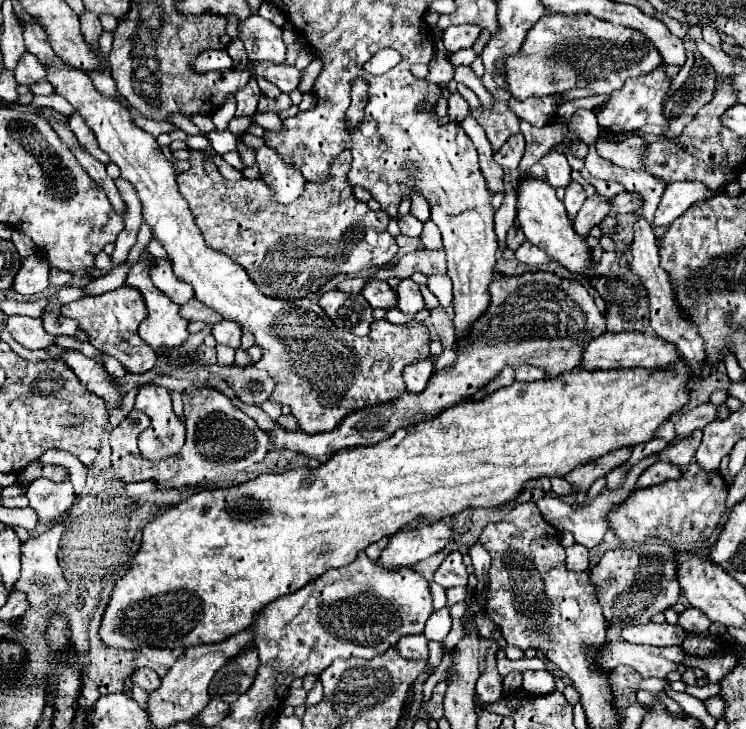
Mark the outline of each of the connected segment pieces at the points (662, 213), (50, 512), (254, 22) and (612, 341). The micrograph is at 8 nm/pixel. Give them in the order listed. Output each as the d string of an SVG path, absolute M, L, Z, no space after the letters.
M672 182L666 186L656 208L654 226L668 226L676 216L682 216L694 202L712 198L708 188L700 182Z
M46 478L34 480L28 486L26 496L30 500L30 508L38 514L38 520L42 524L52 524L58 518L62 518L64 512L76 500L76 494L70 482L62 482L60 486L56 486L54 482L48 482Z
M250 16L240 22L238 30L250 60L270 60L276 64L286 62L286 44L282 40L282 30L276 24L262 16Z
M604 332L598 338L592 338L582 350L582 360L578 364L580 370L618 370L618 368L668 368L676 362L680 352L676 346L662 338L648 338L642 332Z

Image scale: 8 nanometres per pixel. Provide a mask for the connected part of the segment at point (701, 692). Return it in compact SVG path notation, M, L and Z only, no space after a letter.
M719 682L709 683L703 687L697 685L688 685L686 687L686 693L694 696L702 701L710 696L716 695L720 692L721 686Z

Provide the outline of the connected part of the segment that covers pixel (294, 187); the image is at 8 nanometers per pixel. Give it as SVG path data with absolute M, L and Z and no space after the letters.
M262 146L256 152L256 162L260 166L260 174L264 182L272 186L278 202L290 204L302 194L306 178L296 170L294 164L286 162L282 154L272 150L270 146Z

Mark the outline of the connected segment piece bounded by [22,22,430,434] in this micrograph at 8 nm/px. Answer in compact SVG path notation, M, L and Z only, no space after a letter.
M22 22L22 26L28 52L48 66L48 82L54 86L56 94L66 98L86 118L96 134L98 146L120 166L122 178L136 188L144 206L144 220L152 228L152 238L164 246L176 276L192 284L196 298L214 308L224 320L232 320L242 330L254 334L256 346L262 348L262 358L254 366L266 370L276 382L270 396L272 402L290 406L306 434L320 434L334 430L348 414L366 406L384 404L406 390L402 380L404 366L430 356L430 334L424 324L412 320L396 326L388 320L376 320L368 336L360 338L336 328L326 312L310 298L284 302L260 294L240 264L204 242L188 204L178 192L176 170L166 160L156 138L134 124L130 110L120 100L102 96L88 74L70 70L72 66L60 62L50 46L48 34L36 22Z

